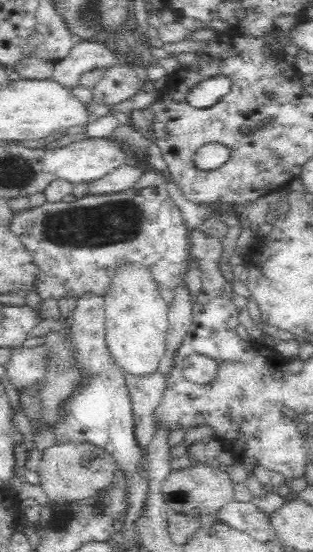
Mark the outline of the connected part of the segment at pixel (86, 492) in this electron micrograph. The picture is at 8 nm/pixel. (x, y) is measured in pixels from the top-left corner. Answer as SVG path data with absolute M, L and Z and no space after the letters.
M87 442L61 444L46 448L36 469L39 474L39 485L48 499L56 502L74 502L110 487L118 472L113 455Z

